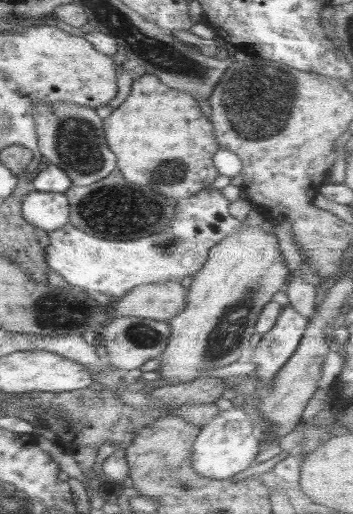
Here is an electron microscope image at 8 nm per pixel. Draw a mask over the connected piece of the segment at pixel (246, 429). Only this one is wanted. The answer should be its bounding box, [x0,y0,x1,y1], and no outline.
[191,408,260,479]

